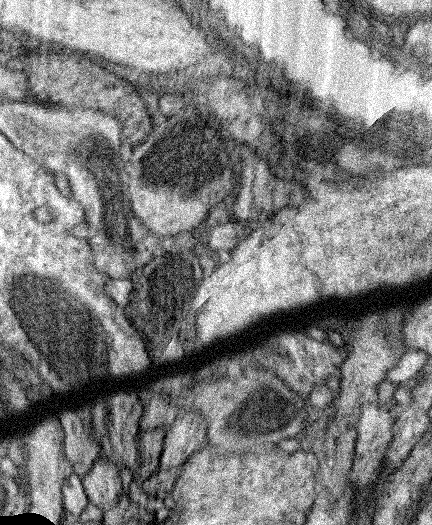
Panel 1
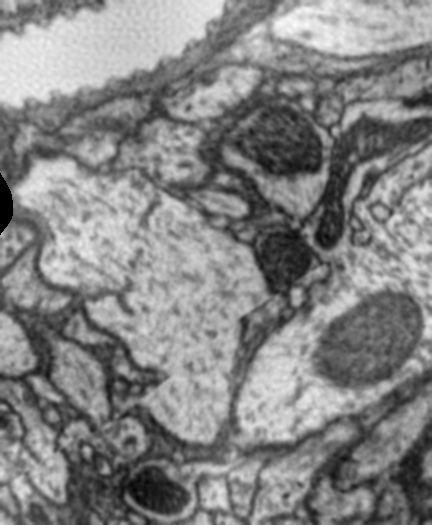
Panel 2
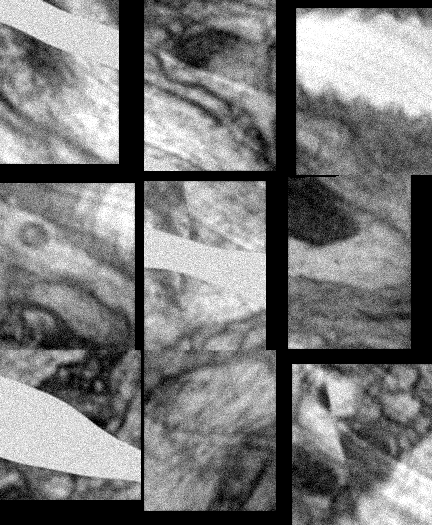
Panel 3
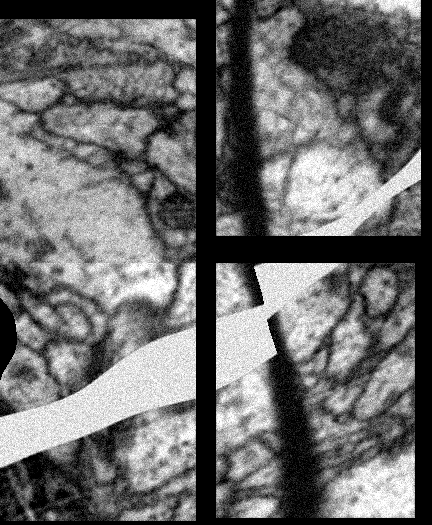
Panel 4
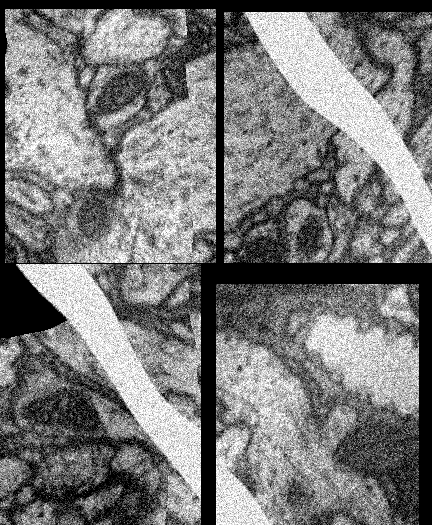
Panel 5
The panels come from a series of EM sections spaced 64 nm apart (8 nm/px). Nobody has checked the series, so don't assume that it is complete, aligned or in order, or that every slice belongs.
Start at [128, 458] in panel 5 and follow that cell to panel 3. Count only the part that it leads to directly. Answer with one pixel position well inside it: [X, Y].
[36, 319]

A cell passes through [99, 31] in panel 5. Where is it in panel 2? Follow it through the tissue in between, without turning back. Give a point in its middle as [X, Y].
[291, 160]

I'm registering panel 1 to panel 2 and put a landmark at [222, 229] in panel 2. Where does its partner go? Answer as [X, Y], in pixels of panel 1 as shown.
[221, 261]

